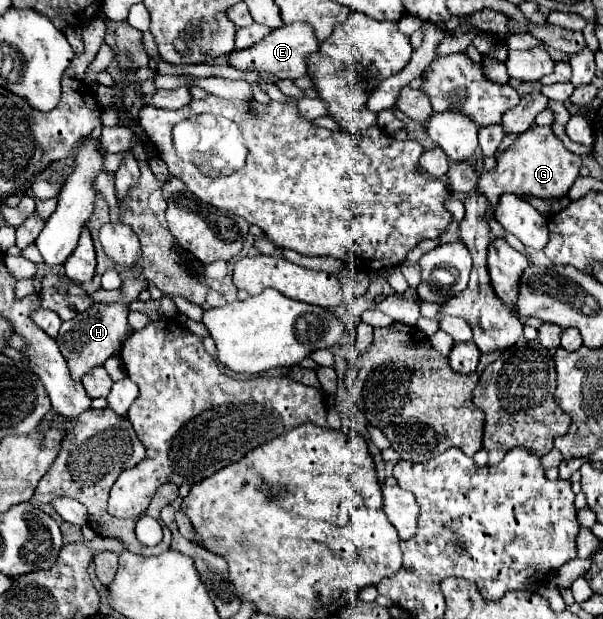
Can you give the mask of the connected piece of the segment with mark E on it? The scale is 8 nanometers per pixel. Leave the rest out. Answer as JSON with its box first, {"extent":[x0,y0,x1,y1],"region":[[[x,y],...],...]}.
{"extent":[227,22,319,78],"region":[[[297,22],[297,24],[289,24],[283,26],[279,30],[273,30],[271,34],[267,34],[267,38],[263,38],[261,42],[257,42],[255,46],[247,48],[247,50],[235,50],[233,54],[227,56],[227,62],[231,68],[239,70],[239,72],[269,72],[277,78],[301,78],[307,74],[307,54],[317,52],[319,50],[319,42],[313,34],[313,28],[305,22]]]}

